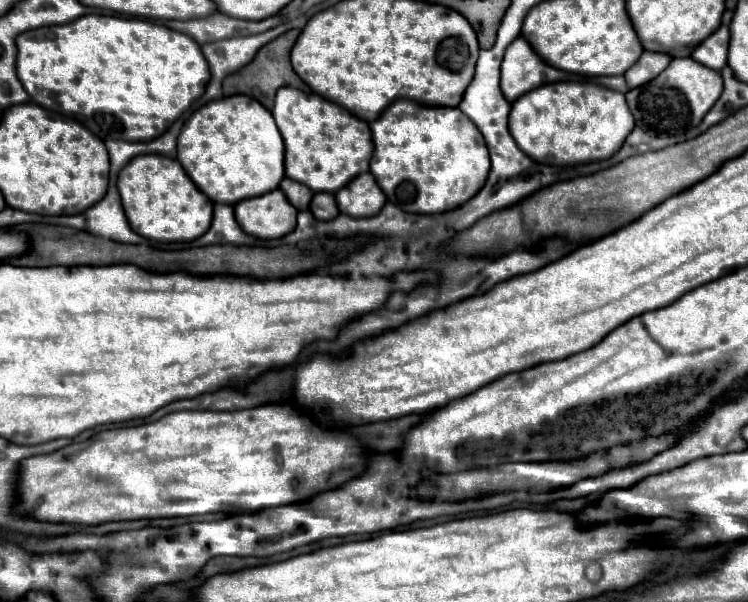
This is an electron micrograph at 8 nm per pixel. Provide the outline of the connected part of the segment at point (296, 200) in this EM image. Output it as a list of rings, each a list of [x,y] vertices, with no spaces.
[[[284,179],[280,183],[280,189],[284,191],[286,199],[298,209],[298,211],[306,211],[310,201],[312,201],[312,195],[310,189],[306,189],[306,185],[298,185],[296,181],[290,181],[290,179]]]

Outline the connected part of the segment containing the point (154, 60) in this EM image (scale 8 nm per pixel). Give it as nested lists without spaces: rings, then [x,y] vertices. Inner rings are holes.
[[[84,15],[66,25],[50,25],[22,33],[16,39],[16,71],[30,99],[86,125],[102,141],[152,141],[160,137],[204,93],[210,69],[200,45],[178,31],[126,17]]]

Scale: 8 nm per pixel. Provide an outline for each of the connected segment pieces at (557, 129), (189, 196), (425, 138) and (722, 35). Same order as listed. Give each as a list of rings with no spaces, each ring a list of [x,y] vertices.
[[[552,83],[526,93],[512,103],[510,135],[534,161],[552,167],[572,167],[606,161],[634,129],[634,117],[622,93],[592,83]]]
[[[160,155],[134,157],[120,171],[118,193],[134,233],[158,243],[188,243],[206,233],[212,221],[212,201],[192,183],[176,159]]]
[[[400,99],[394,101],[394,105],[390,105],[376,121],[372,121],[370,129],[374,143],[370,173],[386,193],[388,201],[406,213],[434,215],[452,211],[474,197],[474,193],[478,193],[478,189],[482,189],[482,185],[486,183],[490,159],[484,137],[460,109],[428,107],[410,99]]]
[[[722,25],[716,33],[712,33],[692,51],[694,61],[698,61],[700,65],[706,65],[708,69],[722,71],[728,57],[728,41],[730,41],[728,27]]]

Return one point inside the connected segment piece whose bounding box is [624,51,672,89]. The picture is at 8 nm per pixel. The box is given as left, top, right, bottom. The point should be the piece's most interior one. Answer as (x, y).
(649, 65)

